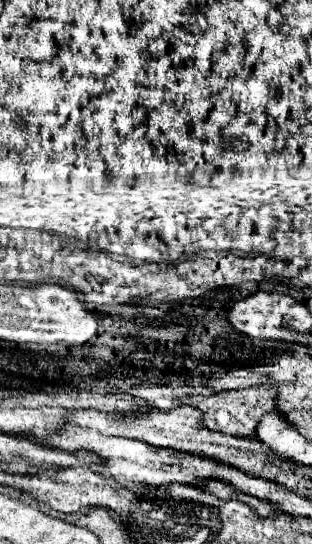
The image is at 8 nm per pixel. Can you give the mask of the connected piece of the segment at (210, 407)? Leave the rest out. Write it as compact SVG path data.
M251 386L251 388L239 388L239 390L221 390L221 392L215 392L211 396L199 396L199 394L185 396L179 402L193 406L193 408L199 408L203 412L201 422L205 428L215 430L215 432L223 432L229 436L247 438L247 436L255 434L255 428L257 428L263 414L277 412L275 398L277 398L275 386Z

